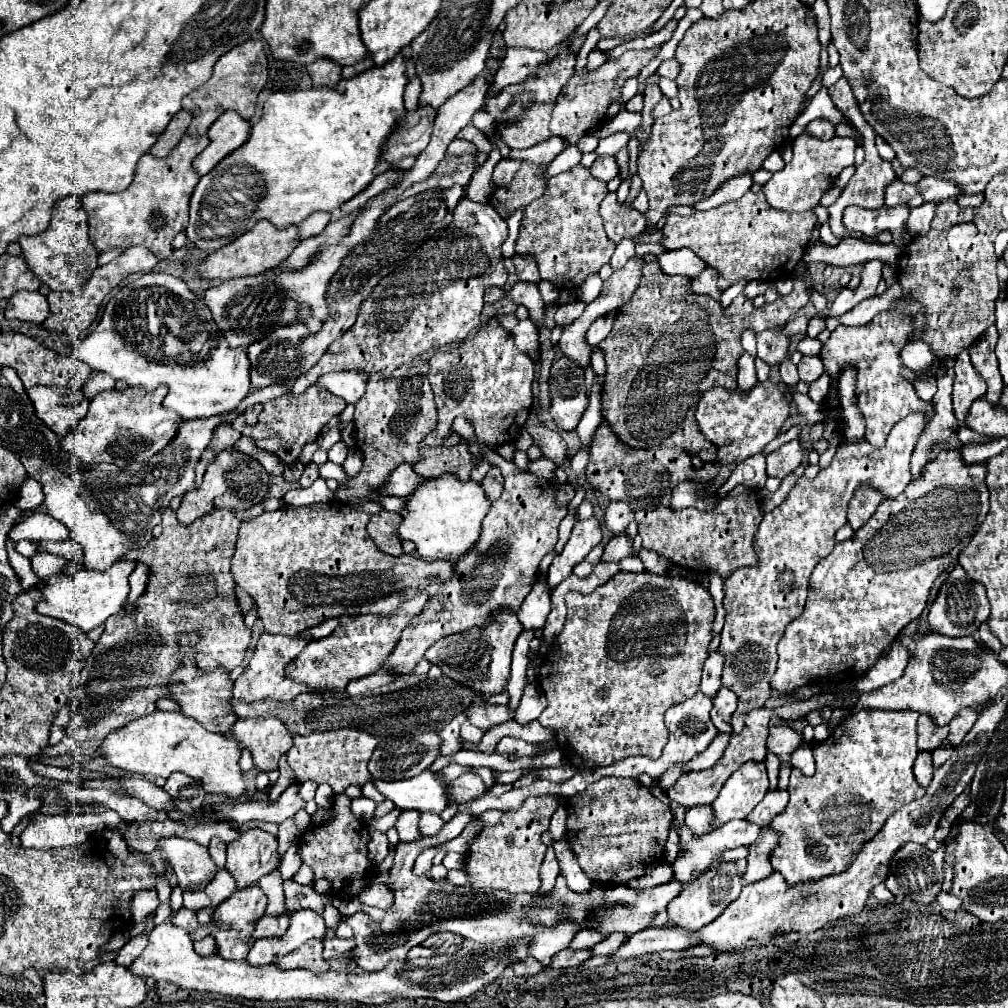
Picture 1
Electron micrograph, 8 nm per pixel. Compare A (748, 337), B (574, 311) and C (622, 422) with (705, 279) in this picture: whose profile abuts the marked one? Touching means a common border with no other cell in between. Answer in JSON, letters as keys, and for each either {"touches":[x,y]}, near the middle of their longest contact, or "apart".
{"A":"apart","B":"apart","C":{"touches":[699,294]}}

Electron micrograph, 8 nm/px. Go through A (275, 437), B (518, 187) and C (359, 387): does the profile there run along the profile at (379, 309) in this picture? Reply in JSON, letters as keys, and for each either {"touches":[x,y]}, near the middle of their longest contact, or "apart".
{"A":{"touches":[304,390]},"B":{"touches":[496,211]},"C":{"touches":[341,370]}}

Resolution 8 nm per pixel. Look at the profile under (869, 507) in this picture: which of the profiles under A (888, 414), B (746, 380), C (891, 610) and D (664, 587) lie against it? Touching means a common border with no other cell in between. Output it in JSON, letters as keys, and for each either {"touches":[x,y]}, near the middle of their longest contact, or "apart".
{"A":"apart","B":"apart","C":{"touches":[870,516]},"D":"apart"}

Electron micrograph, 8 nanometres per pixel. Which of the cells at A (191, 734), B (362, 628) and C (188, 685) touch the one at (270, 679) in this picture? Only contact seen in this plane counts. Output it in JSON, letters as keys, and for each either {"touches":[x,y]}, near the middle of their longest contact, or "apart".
{"A":"apart","B":{"touches":[296,680]},"C":{"touches":[231,691]}}

